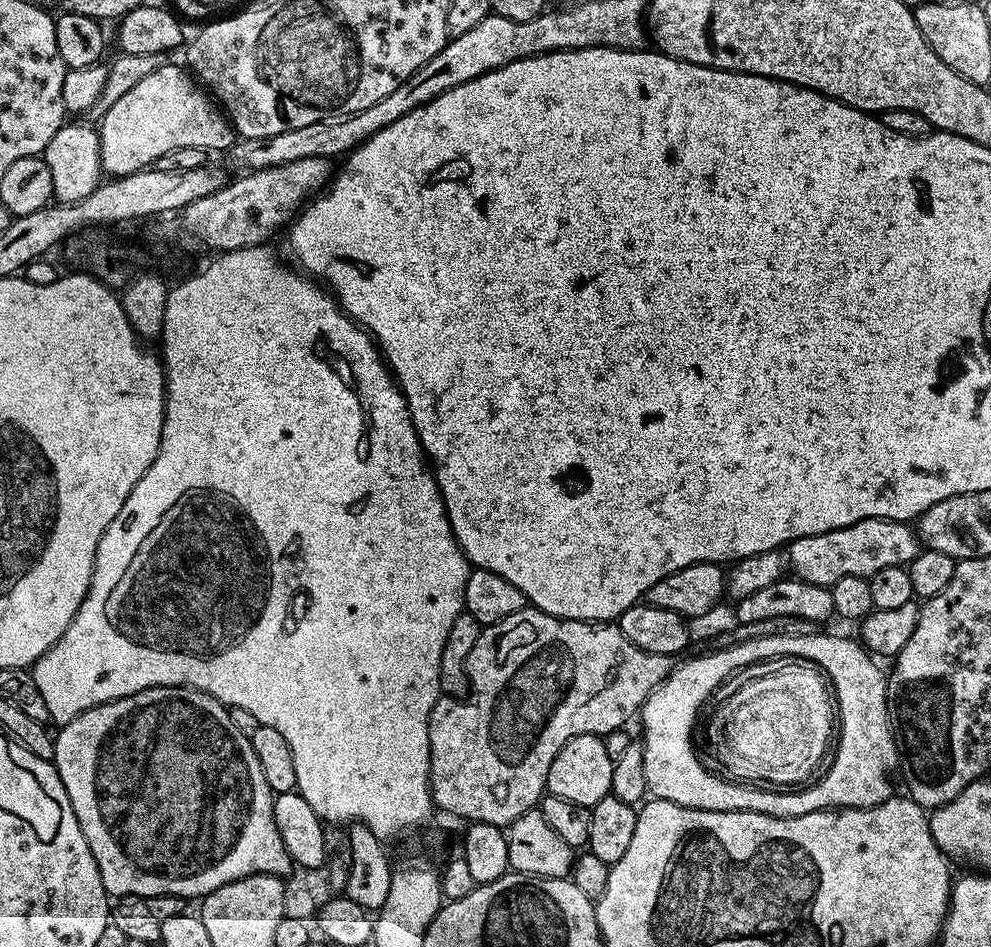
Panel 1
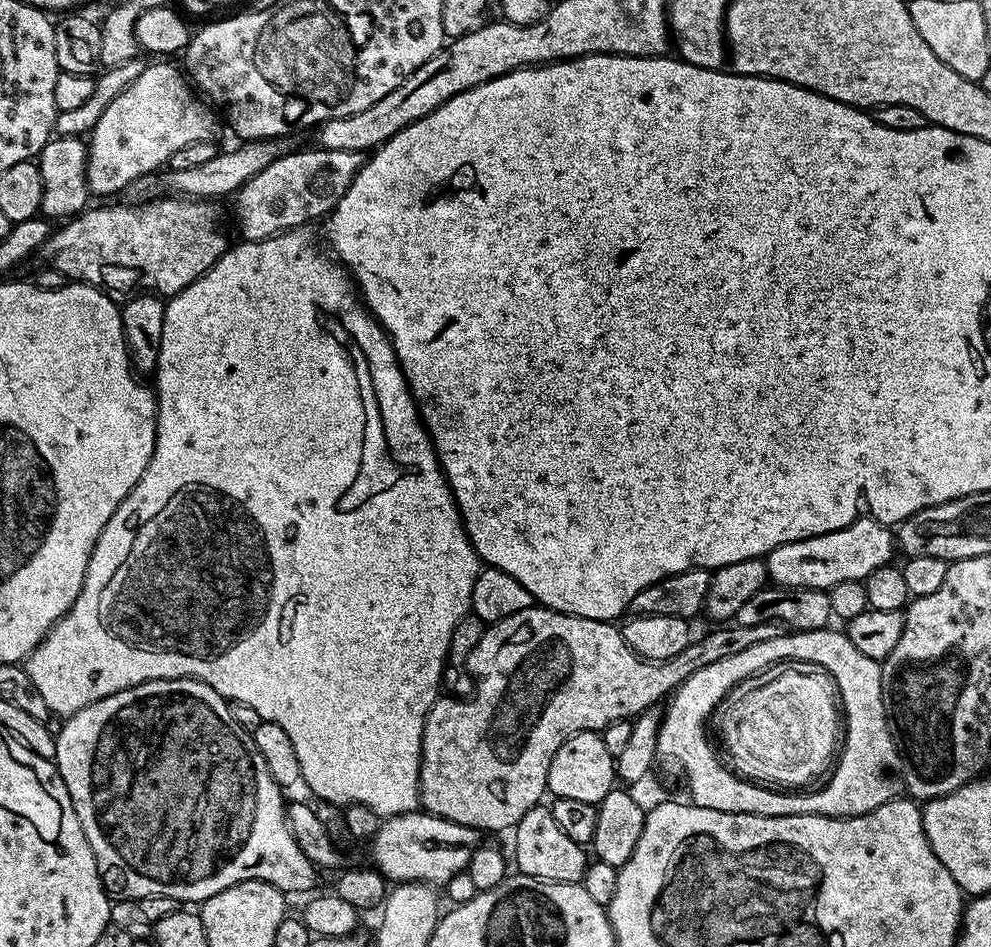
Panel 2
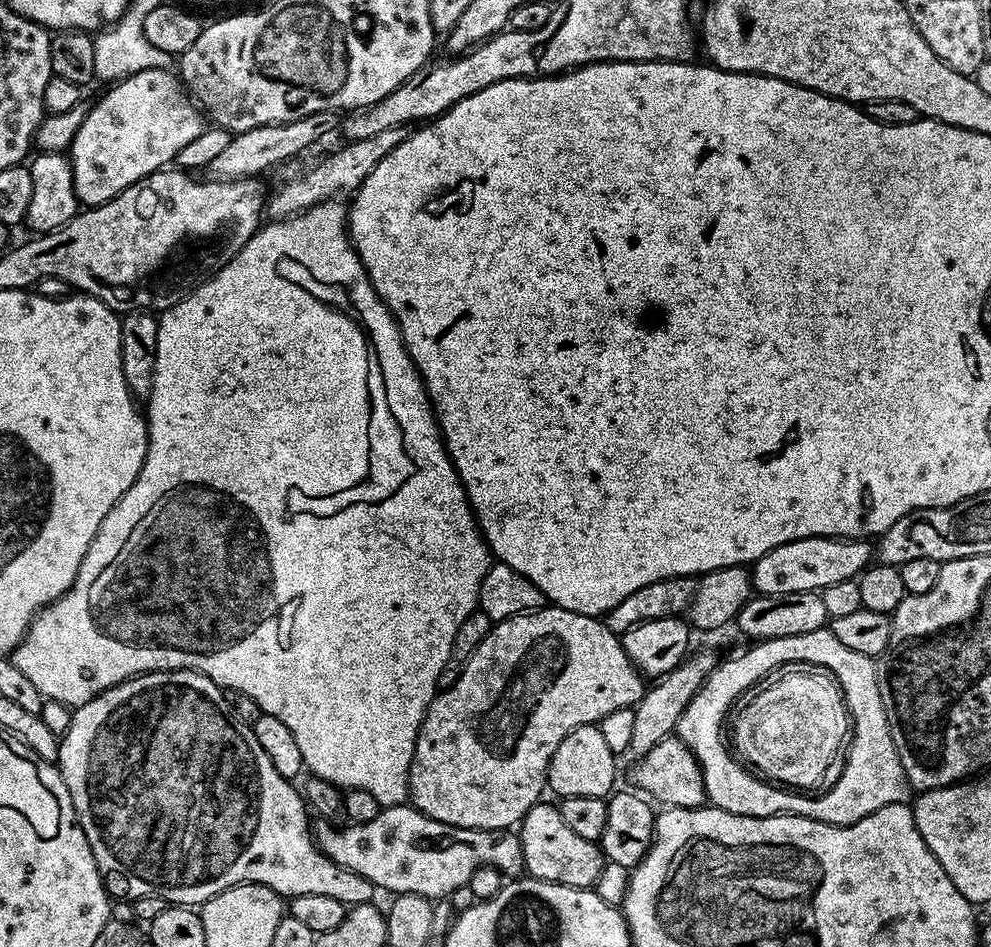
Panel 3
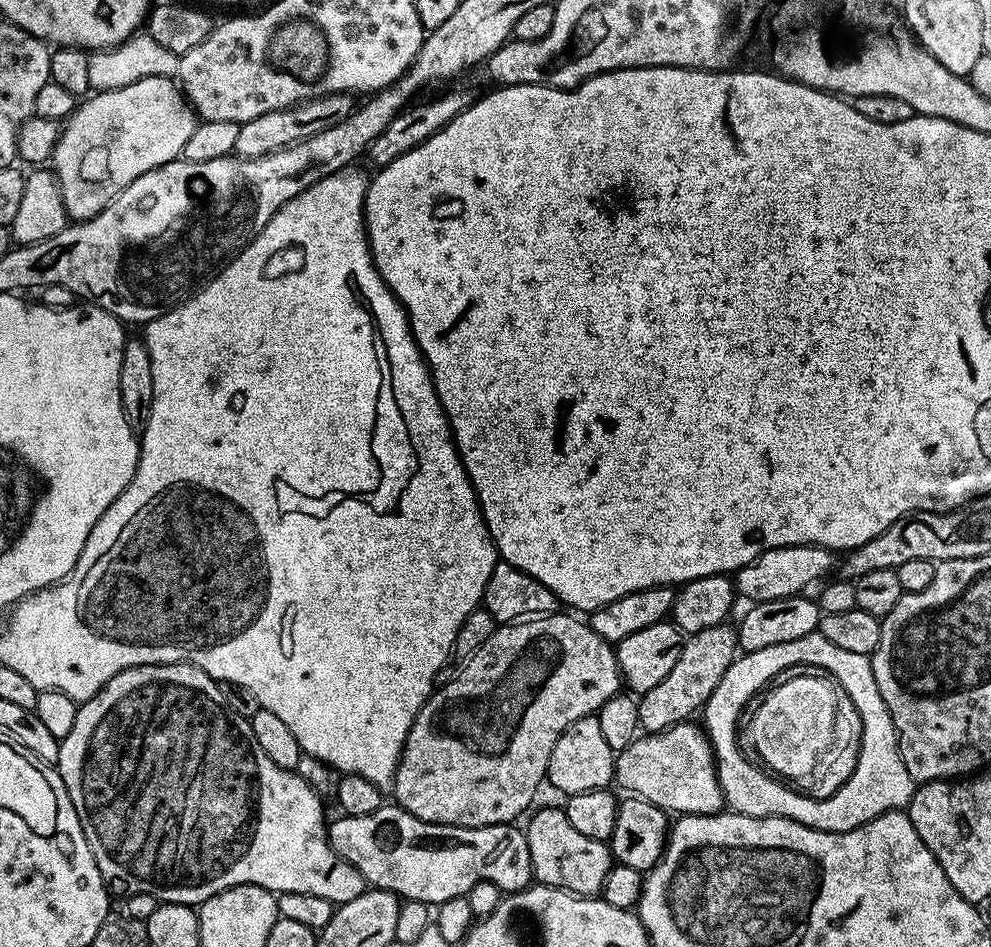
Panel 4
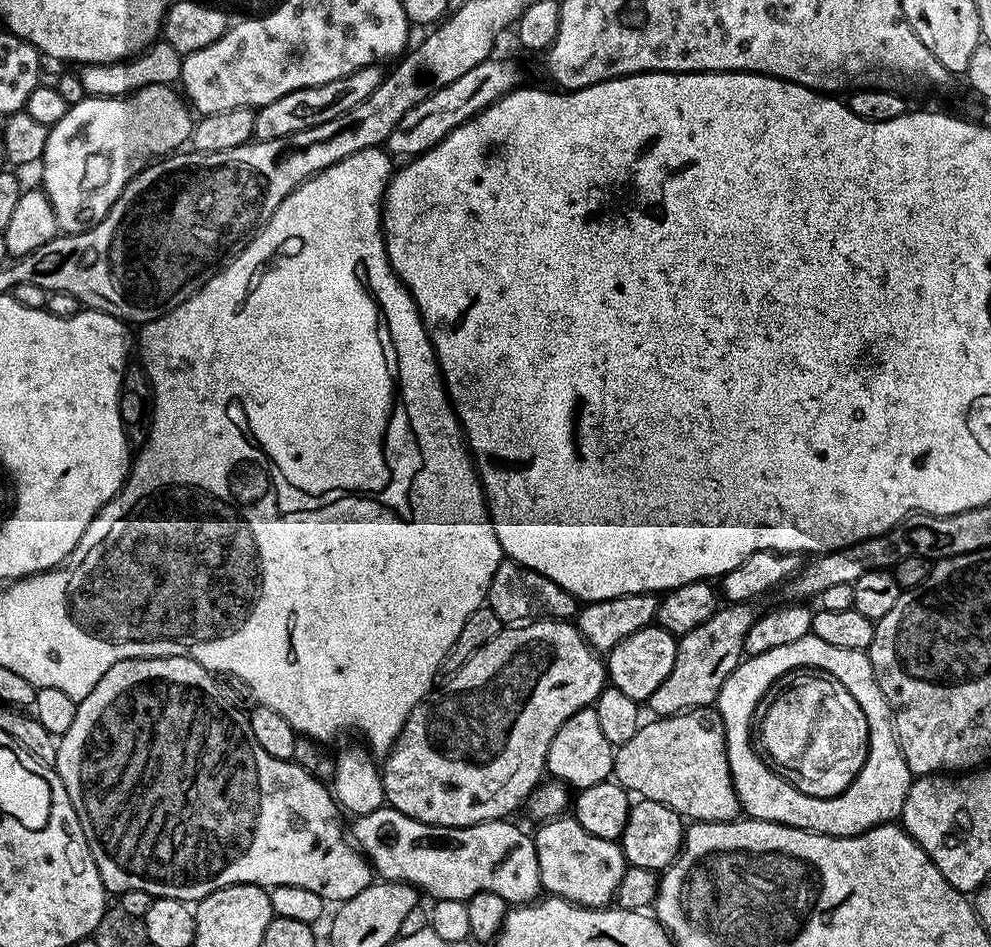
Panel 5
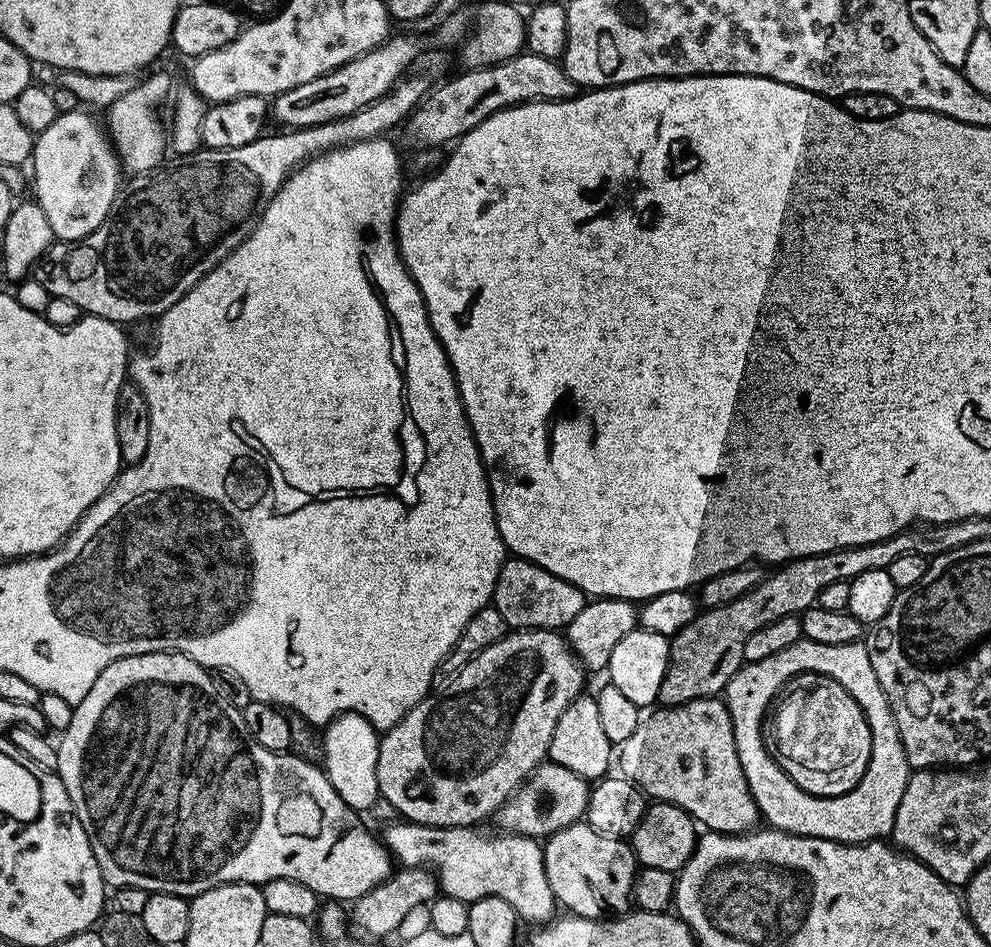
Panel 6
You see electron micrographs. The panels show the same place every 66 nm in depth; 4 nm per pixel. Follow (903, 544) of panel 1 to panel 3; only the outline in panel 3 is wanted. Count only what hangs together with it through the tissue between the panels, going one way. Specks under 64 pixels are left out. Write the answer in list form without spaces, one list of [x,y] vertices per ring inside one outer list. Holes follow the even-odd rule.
[[[815,536],[802,538],[794,542],[786,542],[782,546],[774,546],[762,558],[751,565],[753,589],[759,595],[798,594],[799,592],[824,591],[826,586],[834,582],[846,582],[859,577],[865,568],[874,560],[874,548],[864,538],[837,538],[835,536]]]

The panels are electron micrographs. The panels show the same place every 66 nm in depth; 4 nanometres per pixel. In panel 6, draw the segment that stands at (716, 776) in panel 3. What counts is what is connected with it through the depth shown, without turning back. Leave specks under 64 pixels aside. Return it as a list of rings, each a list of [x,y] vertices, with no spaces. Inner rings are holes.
[[[802,638],[778,654],[762,658],[762,662],[741,664],[724,688],[722,699],[728,706],[730,722],[734,726],[738,762],[750,786],[750,794],[761,817],[777,832],[833,840],[839,844],[869,844],[871,840],[891,837],[898,802],[902,802],[910,769],[892,707],[880,689],[874,666],[870,666],[870,654],[863,643],[826,646],[823,642],[810,642]],[[803,672],[817,672],[817,677],[841,684],[860,703],[872,731],[872,753],[866,774],[862,774],[860,781],[841,796],[815,796],[802,790],[784,773],[769,745],[768,748],[764,745],[763,724],[768,707],[770,712],[774,701],[785,691],[784,683]]]

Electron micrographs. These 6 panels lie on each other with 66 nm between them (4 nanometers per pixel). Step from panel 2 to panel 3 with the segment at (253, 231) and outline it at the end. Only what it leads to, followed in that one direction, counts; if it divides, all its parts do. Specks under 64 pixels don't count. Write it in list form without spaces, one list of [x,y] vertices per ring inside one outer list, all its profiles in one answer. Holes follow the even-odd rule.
[[[407,127],[395,128],[394,130],[382,130],[379,134],[374,134],[371,138],[354,140],[341,143],[341,148],[337,152],[332,152],[329,156],[321,158],[317,164],[312,164],[309,168],[301,170],[297,176],[289,178],[285,184],[280,184],[276,189],[271,189],[266,200],[266,216],[269,221],[286,220],[290,216],[295,216],[298,212],[303,212],[305,208],[313,208],[316,204],[321,204],[323,200],[339,197],[339,192],[355,193],[356,189],[364,183],[364,179],[398,146],[408,137]]]

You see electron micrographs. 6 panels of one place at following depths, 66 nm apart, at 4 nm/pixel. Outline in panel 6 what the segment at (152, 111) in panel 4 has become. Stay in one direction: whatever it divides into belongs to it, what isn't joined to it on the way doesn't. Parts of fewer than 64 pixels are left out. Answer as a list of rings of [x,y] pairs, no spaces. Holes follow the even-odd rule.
[[[88,110],[61,112],[36,136],[30,169],[36,175],[35,203],[42,206],[53,237],[60,242],[86,238],[108,217],[122,187],[120,157],[103,125]]]

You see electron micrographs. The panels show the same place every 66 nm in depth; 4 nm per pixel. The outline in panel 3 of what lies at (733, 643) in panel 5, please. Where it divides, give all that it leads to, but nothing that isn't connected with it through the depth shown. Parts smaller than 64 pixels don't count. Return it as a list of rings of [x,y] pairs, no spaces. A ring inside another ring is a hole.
[[[693,651],[678,667],[670,670],[665,676],[659,677],[656,684],[647,689],[644,697],[634,706],[634,734],[630,737],[632,745],[628,747],[627,755],[632,758],[645,756],[658,742],[669,739],[675,733],[676,722],[681,717],[682,710],[692,701],[694,694],[706,682],[706,678],[716,669],[718,656],[712,652]]]

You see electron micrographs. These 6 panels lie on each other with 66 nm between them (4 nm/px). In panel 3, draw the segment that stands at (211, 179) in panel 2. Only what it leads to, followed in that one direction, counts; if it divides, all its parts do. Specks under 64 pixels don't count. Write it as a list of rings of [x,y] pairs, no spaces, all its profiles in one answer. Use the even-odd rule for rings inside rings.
[[[319,112],[304,116],[298,122],[267,124],[254,130],[237,132],[233,135],[230,146],[226,146],[226,151],[219,158],[214,158],[214,162],[210,162],[206,170],[207,175],[217,180],[247,180],[263,177],[265,175],[263,172],[267,168],[294,159],[299,152],[306,151],[315,140],[322,139],[335,124],[337,127],[337,113]]]

